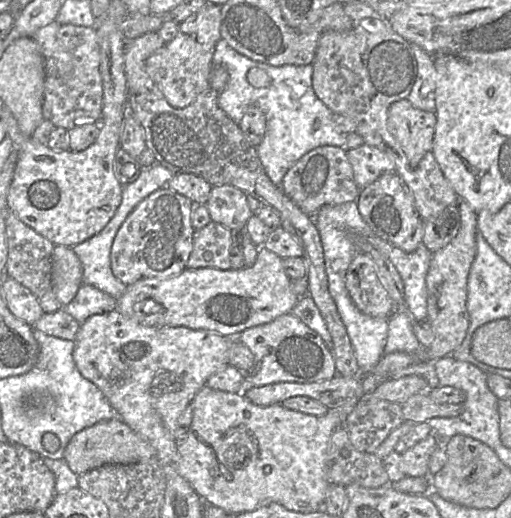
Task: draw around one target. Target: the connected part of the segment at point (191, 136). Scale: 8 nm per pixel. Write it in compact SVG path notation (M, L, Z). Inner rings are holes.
M157 31L125 40L124 61L130 113L145 130L147 148L153 152L157 163L174 174L194 174L205 179L212 186L231 184L246 194L258 198L262 205L269 205L278 211L280 226L302 246L303 259L307 266L307 295L314 300L331 335L331 351L337 374L344 377L355 376L361 372L361 369L336 304L328 290L323 247L314 217L305 214L280 186L273 184L262 166L257 148L249 144L238 124L219 106L219 93L212 86L185 108L176 108L168 103L158 85L148 75L145 65L147 58L164 45L165 42Z

